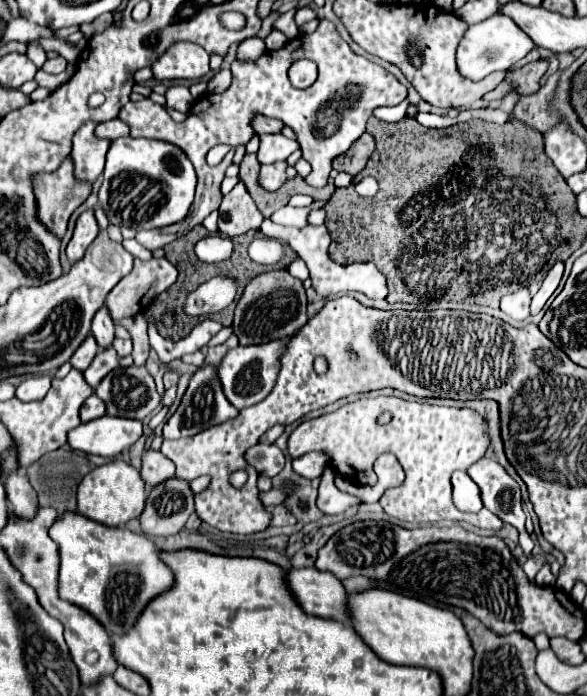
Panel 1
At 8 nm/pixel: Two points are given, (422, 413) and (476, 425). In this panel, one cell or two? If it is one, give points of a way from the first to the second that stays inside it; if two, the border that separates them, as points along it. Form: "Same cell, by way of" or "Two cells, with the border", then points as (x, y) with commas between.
Same cell, by way of (446, 434)

